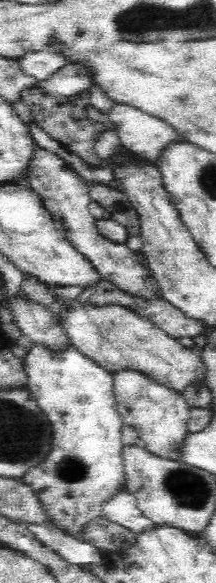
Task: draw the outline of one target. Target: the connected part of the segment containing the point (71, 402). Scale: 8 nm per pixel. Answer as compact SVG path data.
M32 344L32 352L24 358L28 373L28 391L37 400L51 424L52 438L49 451L36 466L29 468L21 481L36 495L46 521L62 531L66 537L80 540L97 519L107 517L105 507L118 499L126 486L126 473L121 448L123 420L118 412L114 375L93 364L76 348L57 356L41 346Z

